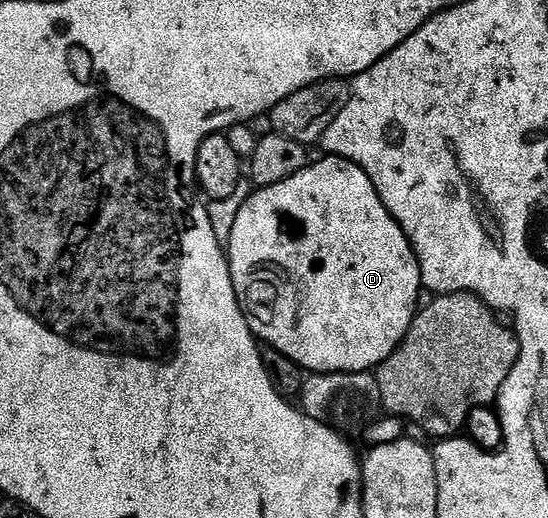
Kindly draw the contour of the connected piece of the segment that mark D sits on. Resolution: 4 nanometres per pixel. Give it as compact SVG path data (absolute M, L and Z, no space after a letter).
M321 156L318 162L317 159L310 161L308 166L295 172L295 176L279 184L254 189L243 208L239 208L239 216L235 216L235 228L231 228L227 257L235 296L254 338L268 349L277 350L283 356L287 356L305 372L364 374L376 371L377 367L383 364L383 360L387 360L387 356L391 356L391 352L395 352L395 348L399 348L399 344L407 336L407 328L411 328L422 301L421 269L403 228L391 216L391 212L387 212L383 200L379 200L379 192L375 192L375 184L371 184L367 172L363 172L363 168L345 158Z

